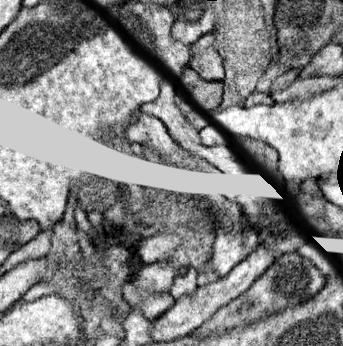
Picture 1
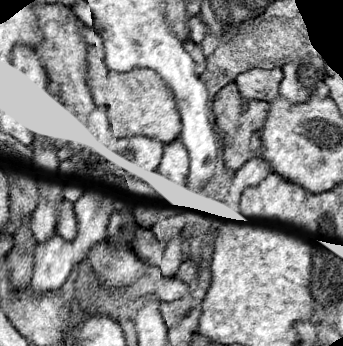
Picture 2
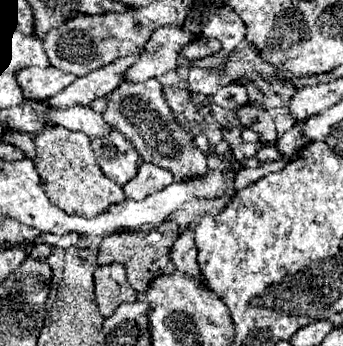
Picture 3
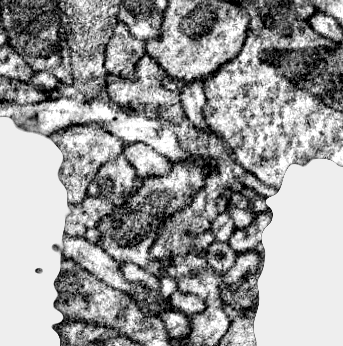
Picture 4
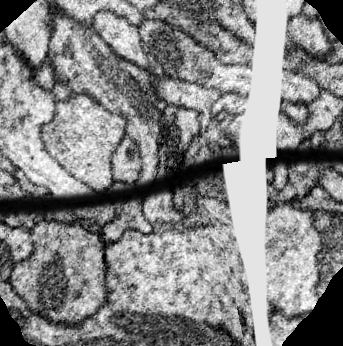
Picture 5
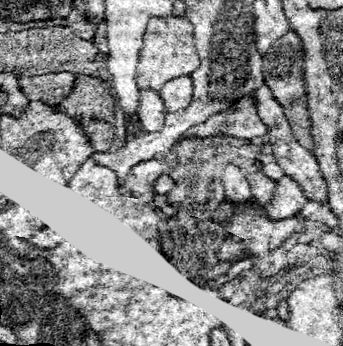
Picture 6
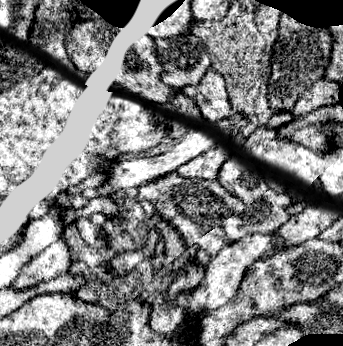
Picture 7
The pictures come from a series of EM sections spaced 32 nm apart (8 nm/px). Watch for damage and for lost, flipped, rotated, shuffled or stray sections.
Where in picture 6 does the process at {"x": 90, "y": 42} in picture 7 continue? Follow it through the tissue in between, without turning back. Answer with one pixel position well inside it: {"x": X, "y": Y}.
{"x": 41, "y": 152}

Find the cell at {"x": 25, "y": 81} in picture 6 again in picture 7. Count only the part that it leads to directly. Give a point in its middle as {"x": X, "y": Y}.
{"x": 211, "y": 98}

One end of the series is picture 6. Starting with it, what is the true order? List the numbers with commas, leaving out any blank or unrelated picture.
6, 1, 5, 2, 4, 3, 7

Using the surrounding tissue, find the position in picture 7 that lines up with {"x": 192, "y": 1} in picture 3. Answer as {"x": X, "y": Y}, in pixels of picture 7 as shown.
{"x": 197, "y": 336}

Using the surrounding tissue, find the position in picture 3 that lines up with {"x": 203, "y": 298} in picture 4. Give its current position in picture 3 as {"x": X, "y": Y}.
{"x": 218, "y": 52}

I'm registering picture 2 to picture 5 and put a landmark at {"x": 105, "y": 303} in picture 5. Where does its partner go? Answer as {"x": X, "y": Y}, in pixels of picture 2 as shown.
{"x": 318, "y": 195}

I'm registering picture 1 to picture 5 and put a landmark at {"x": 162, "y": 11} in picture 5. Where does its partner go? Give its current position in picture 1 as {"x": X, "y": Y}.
{"x": 319, "y": 306}

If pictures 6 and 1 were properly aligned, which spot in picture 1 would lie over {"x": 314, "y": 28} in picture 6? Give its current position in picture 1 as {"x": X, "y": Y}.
{"x": 325, "y": 308}

